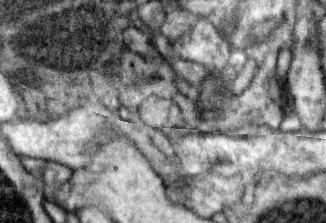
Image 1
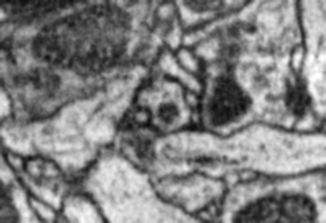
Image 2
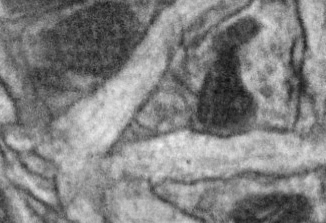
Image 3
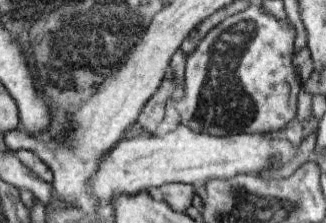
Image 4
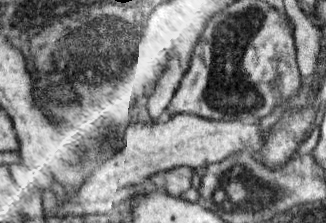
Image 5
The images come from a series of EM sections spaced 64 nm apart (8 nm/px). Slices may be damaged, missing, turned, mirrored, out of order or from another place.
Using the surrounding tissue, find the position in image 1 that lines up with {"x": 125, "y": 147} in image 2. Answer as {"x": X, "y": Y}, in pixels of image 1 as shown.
{"x": 138, "y": 149}

